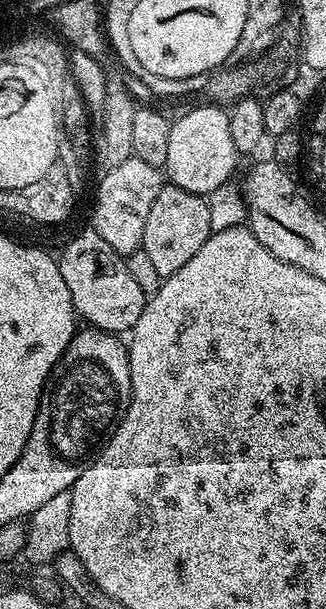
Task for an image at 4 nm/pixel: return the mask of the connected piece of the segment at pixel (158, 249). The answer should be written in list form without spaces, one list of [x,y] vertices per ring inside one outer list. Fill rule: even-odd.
[[[165,182],[162,183],[159,195],[147,214],[147,223],[143,225],[140,251],[145,252],[147,258],[151,258],[155,270],[159,270],[159,274],[164,278],[175,274],[175,270],[187,266],[195,250],[199,250],[199,246],[207,242],[212,232],[208,199]]]

